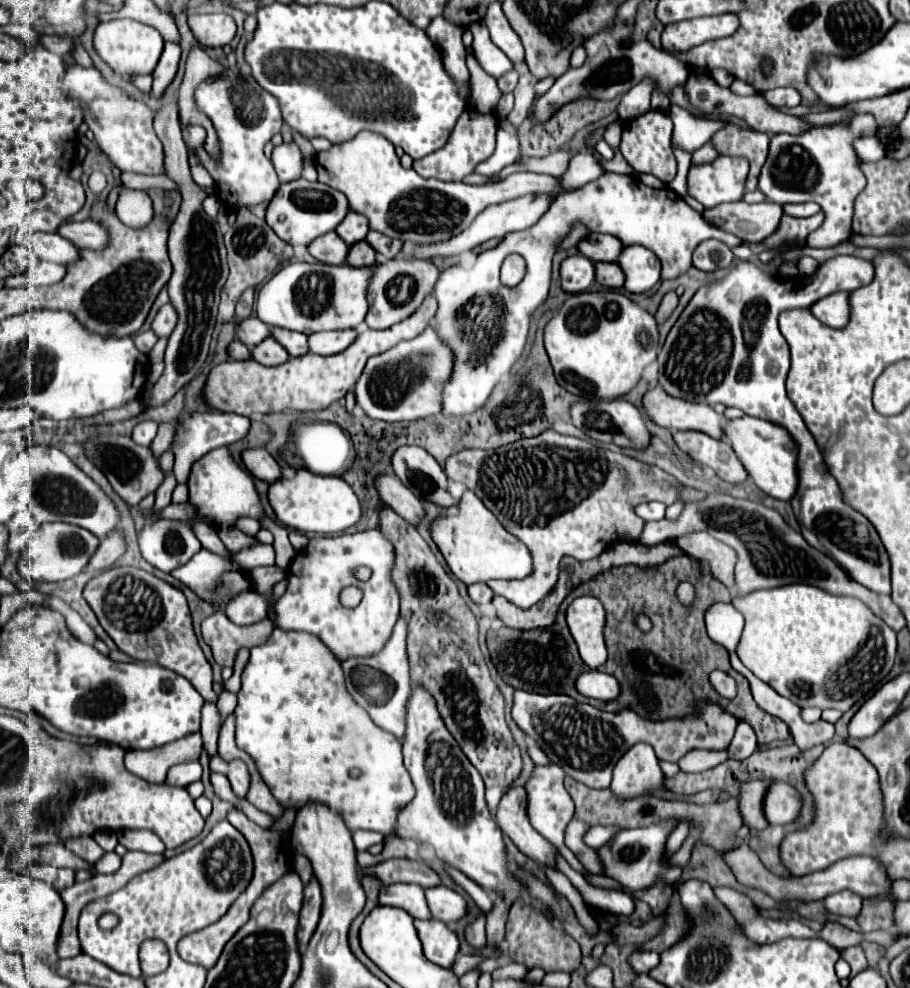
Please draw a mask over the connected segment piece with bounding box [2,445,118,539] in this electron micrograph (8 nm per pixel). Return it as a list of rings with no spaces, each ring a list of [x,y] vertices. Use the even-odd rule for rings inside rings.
[[[50,445],[28,447],[2,469],[2,475],[10,491],[16,497],[22,495],[22,501],[28,505],[38,525],[52,523],[52,521],[72,523],[72,525],[88,529],[98,539],[104,539],[118,523],[118,511],[114,503],[104,495],[104,491],[86,473],[82,473],[56,447],[50,447]],[[70,513],[72,517],[68,517]]]

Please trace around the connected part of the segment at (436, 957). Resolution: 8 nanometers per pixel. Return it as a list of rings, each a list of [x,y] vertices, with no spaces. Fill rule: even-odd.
[[[416,919],[414,925],[418,927],[418,937],[422,939],[424,955],[432,963],[452,969],[458,949],[460,949],[460,941],[456,933],[448,929],[442,921],[436,921],[436,919],[428,919],[428,921]]]

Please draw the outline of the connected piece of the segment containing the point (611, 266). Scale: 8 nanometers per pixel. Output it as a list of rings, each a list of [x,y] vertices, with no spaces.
[[[596,263],[596,281],[602,287],[620,289],[624,287],[624,273],[618,263]]]

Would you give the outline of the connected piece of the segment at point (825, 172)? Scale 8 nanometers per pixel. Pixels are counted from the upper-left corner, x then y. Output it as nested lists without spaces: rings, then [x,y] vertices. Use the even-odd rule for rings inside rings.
[[[858,115],[852,117],[850,125],[822,125],[800,137],[776,135],[770,139],[770,153],[758,177],[758,189],[768,201],[778,205],[814,201],[822,207],[824,221],[808,236],[808,247],[826,249],[850,239],[852,205],[856,195],[866,185],[866,179],[858,169],[858,157],[852,149],[852,141],[858,135],[876,135],[876,131],[878,125],[872,115]]]

